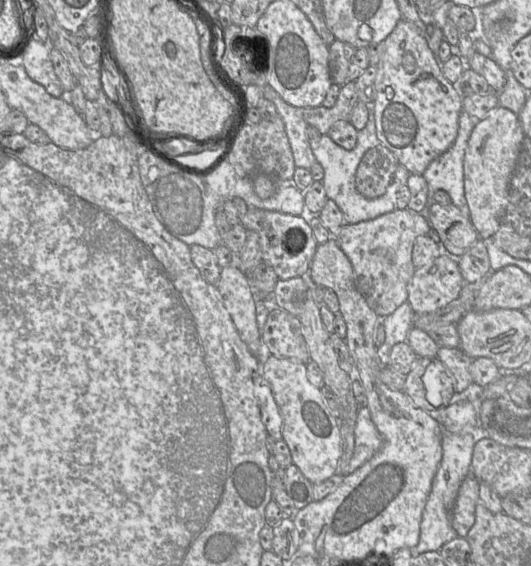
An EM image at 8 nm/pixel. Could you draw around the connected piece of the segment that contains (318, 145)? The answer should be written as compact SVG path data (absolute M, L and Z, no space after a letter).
M373 104L368 106L369 117L366 126L357 132L357 144L354 149L346 150L337 145L327 134L310 140L310 147L317 162L324 170L322 184L328 199L333 200L343 213L345 224L357 224L359 222L373 220L381 215L397 209L397 187L394 190L394 182L388 187L386 193L375 199L367 199L361 195L355 187L355 174L362 156L370 148L380 142L376 136Z

